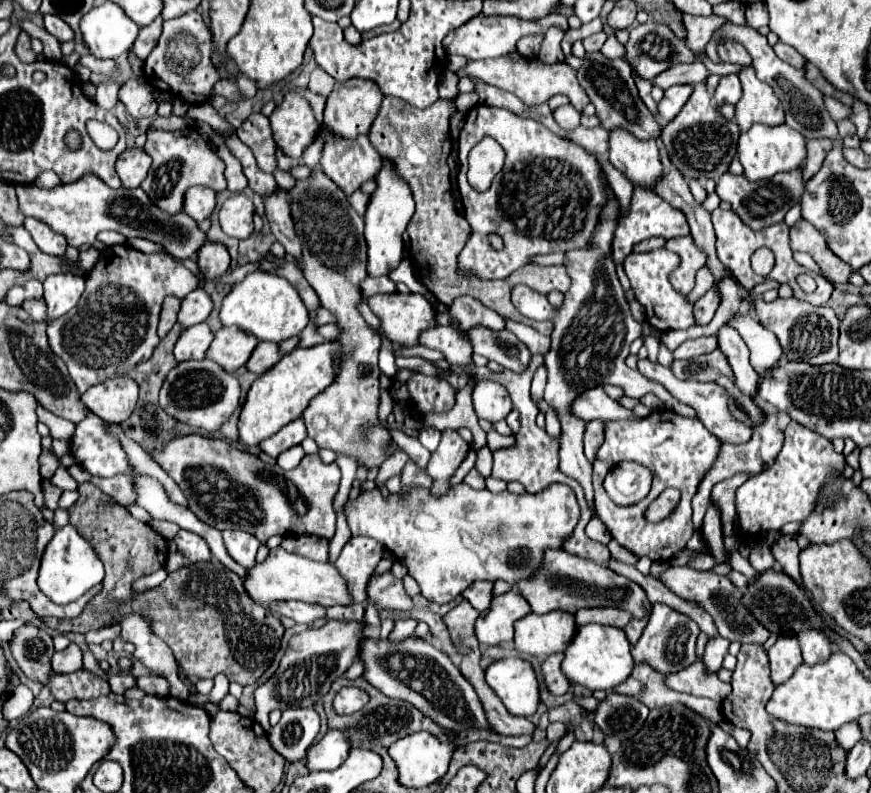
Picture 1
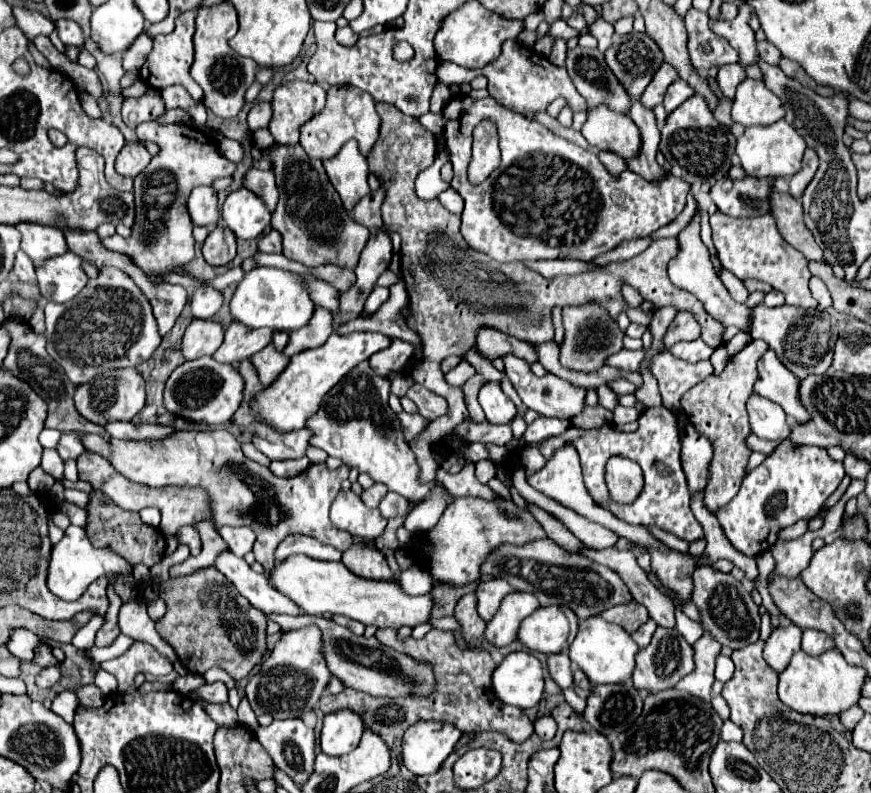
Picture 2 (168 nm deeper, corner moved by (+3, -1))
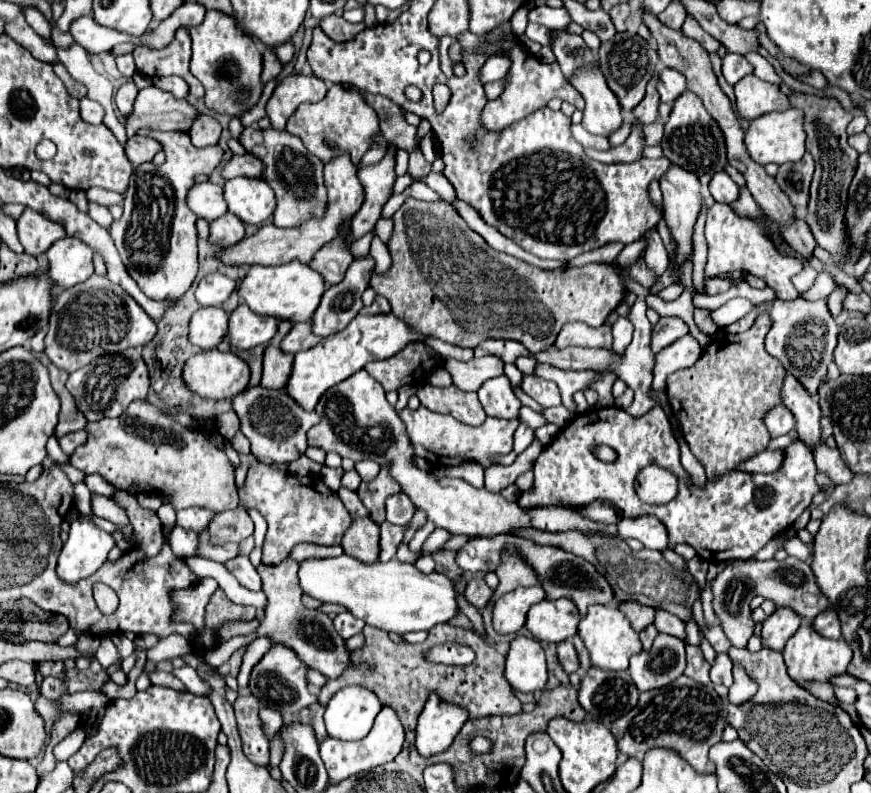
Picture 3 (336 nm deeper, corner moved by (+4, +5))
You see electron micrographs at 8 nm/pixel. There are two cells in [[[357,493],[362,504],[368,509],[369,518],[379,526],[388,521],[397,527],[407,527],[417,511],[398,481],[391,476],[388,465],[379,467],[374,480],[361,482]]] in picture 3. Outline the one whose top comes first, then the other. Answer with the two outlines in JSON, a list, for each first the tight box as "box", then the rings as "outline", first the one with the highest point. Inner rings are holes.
[{"box":[357,465,402,526],"outline":[[[381,465],[376,478],[361,482],[357,493],[362,504],[368,509],[369,518],[381,526],[382,522],[386,521],[386,500],[394,494],[402,493],[402,487],[391,476],[388,465]]]},{"box":[386,494,416,527],"outline":[[[394,494],[386,500],[386,521],[395,524],[397,527],[407,527],[412,520],[416,506],[407,494]]]}]

